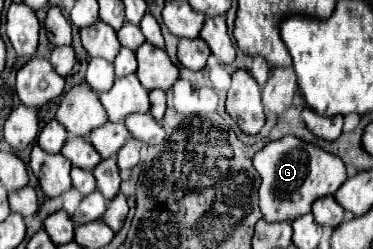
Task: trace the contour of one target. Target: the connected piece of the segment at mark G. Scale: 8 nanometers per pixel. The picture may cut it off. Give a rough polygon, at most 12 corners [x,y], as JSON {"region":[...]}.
{"region":[[295,136],[253,156],[267,222],[333,196],[345,164]]}

